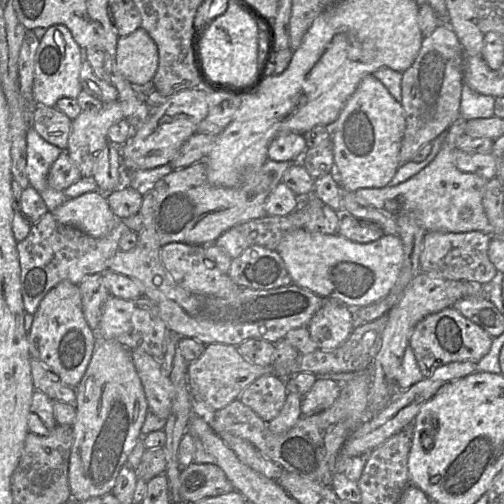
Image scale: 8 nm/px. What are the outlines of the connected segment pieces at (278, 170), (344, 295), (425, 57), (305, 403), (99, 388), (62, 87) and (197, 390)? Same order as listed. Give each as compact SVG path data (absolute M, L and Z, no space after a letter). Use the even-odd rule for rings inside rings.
M268 159L255 174L246 177L240 186L234 188L211 185L207 180L205 161L173 170L150 186L156 242L160 247L171 242L207 246L232 227L265 217L268 196L294 163Z
M305 228L287 233L281 239L276 251L284 260L294 284L325 299L338 301L352 309L375 303L390 292L399 277L404 256L402 240L398 235L383 235L370 243L357 243L339 234L310 232Z
M441 23L431 35L423 38L414 63L403 73L401 81L406 129L400 149L400 165L411 161L423 145L445 133L460 117L464 58L465 51L448 24Z
M317 376L315 383L302 399L302 416L311 416L329 408L339 396L340 386L341 384L329 377Z
M98 340L75 391L76 416L72 424L68 484L72 499L85 501L111 493L122 466L142 438L141 427L149 407L130 350L111 340Z
M62 24L49 27L35 56L33 99L36 105L56 107L61 98L77 98L82 91L80 72L83 61L84 50L74 40L71 31Z
M213 343L206 345L202 355L188 363L188 386L192 395L194 414L208 417L239 398L242 391L257 378L274 373L272 366L260 366L246 361L236 346Z

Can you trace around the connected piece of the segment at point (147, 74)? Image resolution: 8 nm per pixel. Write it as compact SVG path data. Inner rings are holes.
M142 27L127 36L119 37L115 56L116 68L137 88L150 89L158 62L157 45Z

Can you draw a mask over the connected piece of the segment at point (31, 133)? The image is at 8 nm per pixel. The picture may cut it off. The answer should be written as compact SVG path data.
M33 126L27 132L26 174L29 186L42 197L48 212L53 211L68 199L63 191L52 189L47 183L51 165L66 151L43 139Z

